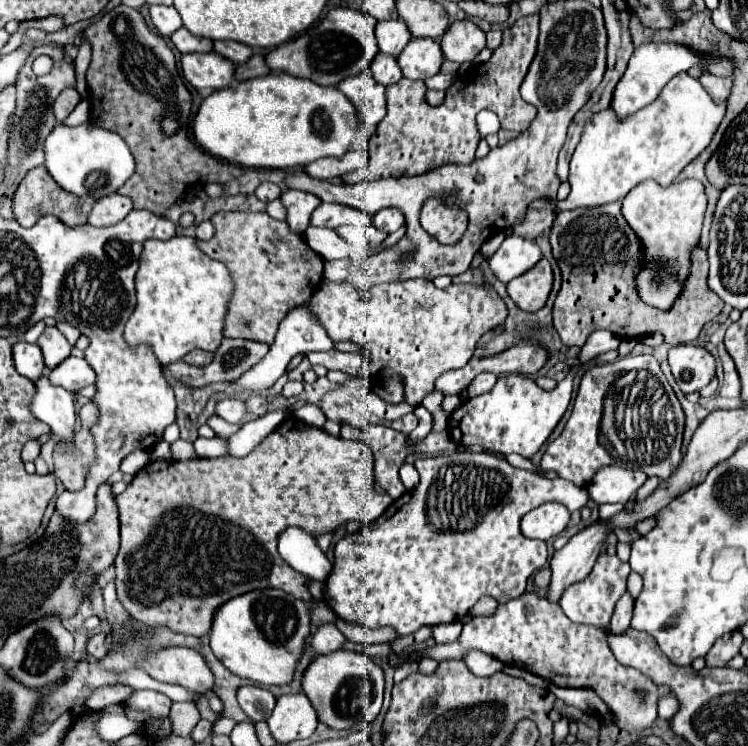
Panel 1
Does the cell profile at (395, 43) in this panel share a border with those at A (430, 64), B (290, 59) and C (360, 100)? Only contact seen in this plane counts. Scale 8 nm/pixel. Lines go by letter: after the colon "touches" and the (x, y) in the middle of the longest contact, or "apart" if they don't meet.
A: touches (405, 46)
B: touches (375, 36)
C: apart

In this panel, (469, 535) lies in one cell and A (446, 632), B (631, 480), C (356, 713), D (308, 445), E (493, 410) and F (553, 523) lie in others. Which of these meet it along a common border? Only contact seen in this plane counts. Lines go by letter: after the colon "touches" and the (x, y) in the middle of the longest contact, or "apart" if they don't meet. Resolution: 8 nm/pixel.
A: touches (447, 622)
B: touches (588, 492)
C: apart
D: touches (386, 508)
E: touches (492, 452)
F: touches (537, 507)

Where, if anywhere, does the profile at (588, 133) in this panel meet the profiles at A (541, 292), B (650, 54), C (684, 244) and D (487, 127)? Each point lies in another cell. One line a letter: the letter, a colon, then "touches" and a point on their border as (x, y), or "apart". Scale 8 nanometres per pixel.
A: apart
B: touches (648, 103)
C: touches (643, 182)
D: apart

